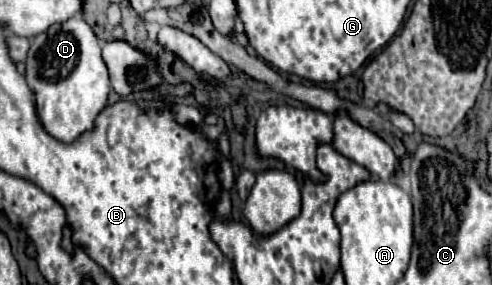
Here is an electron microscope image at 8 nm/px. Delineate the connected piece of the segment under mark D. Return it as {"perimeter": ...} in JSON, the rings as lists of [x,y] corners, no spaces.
{"perimeter":[[[82,16],[70,18],[62,26],[52,26],[46,34],[32,38],[26,60],[26,80],[36,94],[38,114],[46,132],[60,142],[74,142],[84,132],[94,130],[96,118],[108,106],[110,78],[102,58],[100,42]]]}

